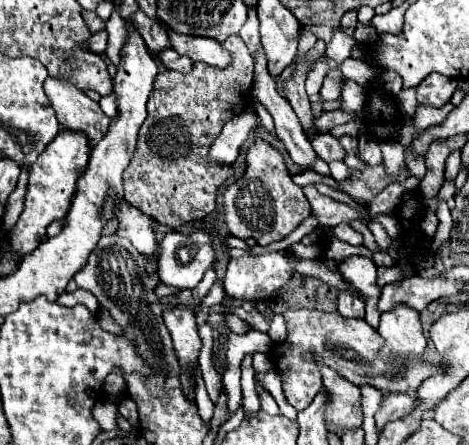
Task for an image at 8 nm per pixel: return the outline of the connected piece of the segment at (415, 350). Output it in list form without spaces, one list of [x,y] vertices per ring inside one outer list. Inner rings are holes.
[[[396,307],[390,313],[382,313],[378,333],[384,339],[386,353],[408,355],[410,361],[418,361],[418,357],[424,353],[426,339],[422,335],[422,325],[414,309]]]

